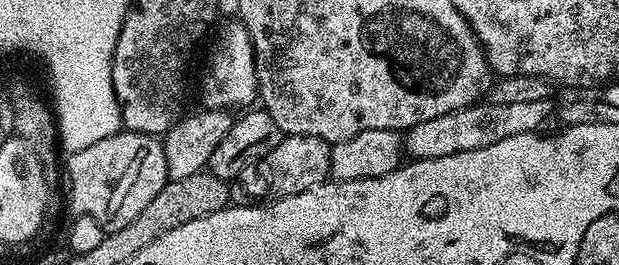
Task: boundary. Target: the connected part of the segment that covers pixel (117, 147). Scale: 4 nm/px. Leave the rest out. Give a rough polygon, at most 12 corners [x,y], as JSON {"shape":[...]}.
{"shape":[[120,131],[70,154],[67,201],[104,233],[168,183],[158,136]]}

